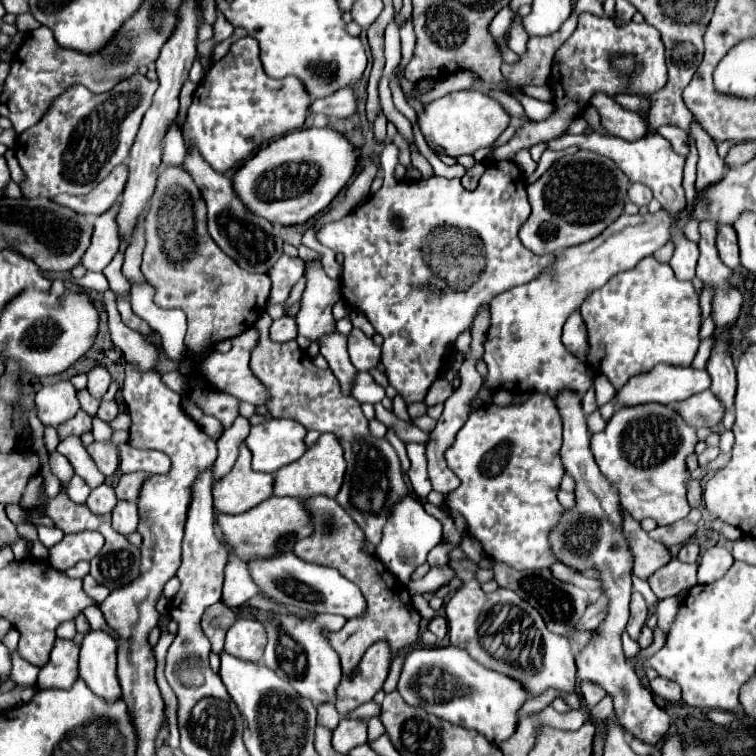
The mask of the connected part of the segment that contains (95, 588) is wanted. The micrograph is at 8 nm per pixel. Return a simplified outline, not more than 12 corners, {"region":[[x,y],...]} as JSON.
{"region":[[84,576],[84,592],[98,604],[110,590],[92,576]]}

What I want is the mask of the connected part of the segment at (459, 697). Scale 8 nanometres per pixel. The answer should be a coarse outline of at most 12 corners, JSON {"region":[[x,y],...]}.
{"region":[[456,646],[410,650],[398,692],[494,744],[524,684]]}

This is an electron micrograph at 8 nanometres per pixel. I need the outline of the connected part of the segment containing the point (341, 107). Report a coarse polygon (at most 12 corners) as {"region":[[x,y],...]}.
{"region":[[352,88],[314,100],[312,114],[348,118],[356,110]]}

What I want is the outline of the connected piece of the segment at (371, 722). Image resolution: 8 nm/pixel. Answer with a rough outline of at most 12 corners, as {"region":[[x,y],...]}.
{"region":[[378,717],[368,720],[368,743],[384,733]]}

